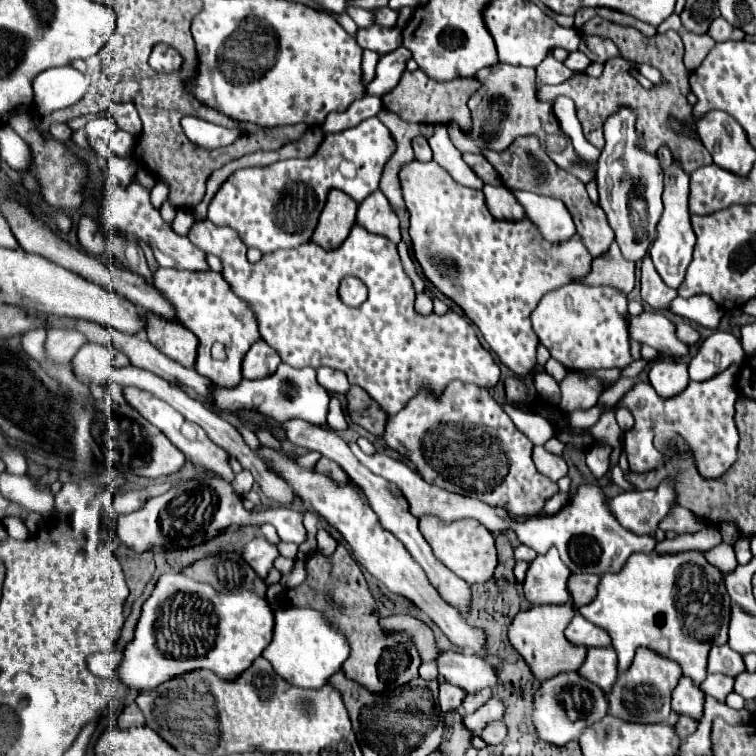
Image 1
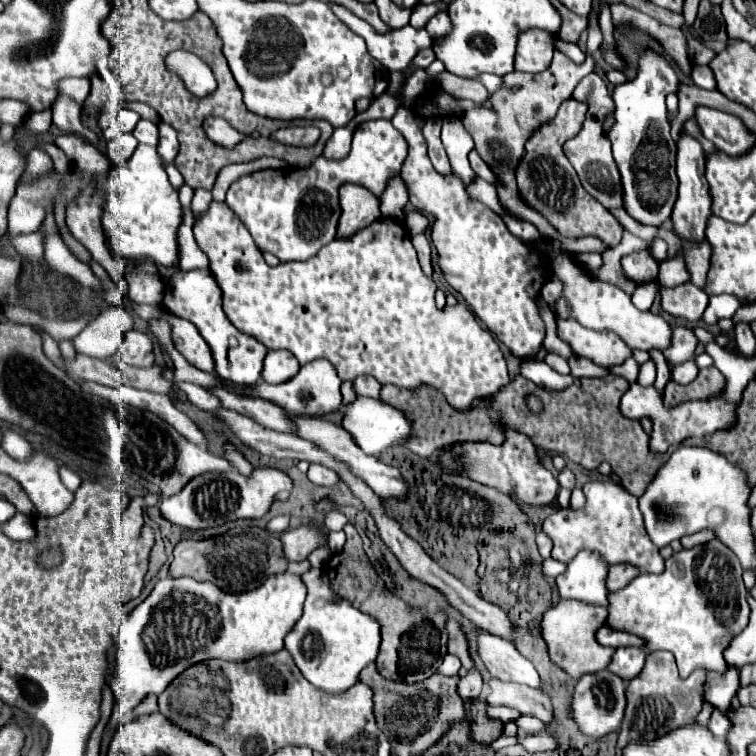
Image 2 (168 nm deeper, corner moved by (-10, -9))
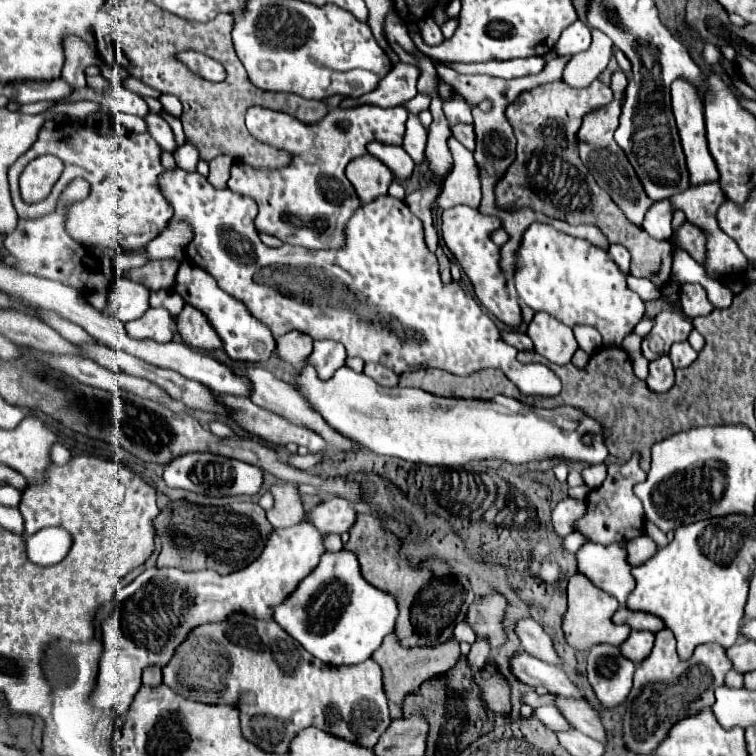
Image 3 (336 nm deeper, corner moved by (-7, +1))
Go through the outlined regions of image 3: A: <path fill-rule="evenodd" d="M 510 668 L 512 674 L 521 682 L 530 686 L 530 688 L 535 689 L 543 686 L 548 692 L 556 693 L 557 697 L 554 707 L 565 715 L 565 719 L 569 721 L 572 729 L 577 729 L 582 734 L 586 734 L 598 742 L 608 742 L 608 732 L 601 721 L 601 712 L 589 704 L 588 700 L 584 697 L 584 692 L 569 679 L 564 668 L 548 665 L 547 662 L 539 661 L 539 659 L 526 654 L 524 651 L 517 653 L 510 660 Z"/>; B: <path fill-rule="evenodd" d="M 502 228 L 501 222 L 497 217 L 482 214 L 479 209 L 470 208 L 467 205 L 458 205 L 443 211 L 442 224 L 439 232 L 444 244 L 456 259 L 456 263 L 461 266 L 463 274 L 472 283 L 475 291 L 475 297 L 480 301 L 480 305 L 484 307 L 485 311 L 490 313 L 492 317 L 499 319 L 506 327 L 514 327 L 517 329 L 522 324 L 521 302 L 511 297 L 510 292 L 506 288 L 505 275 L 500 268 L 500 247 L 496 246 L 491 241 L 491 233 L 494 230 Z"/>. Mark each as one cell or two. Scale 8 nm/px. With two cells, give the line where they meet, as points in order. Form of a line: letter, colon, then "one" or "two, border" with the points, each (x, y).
A: two, border (557, 696), (560, 694), (584, 698)
B: one

